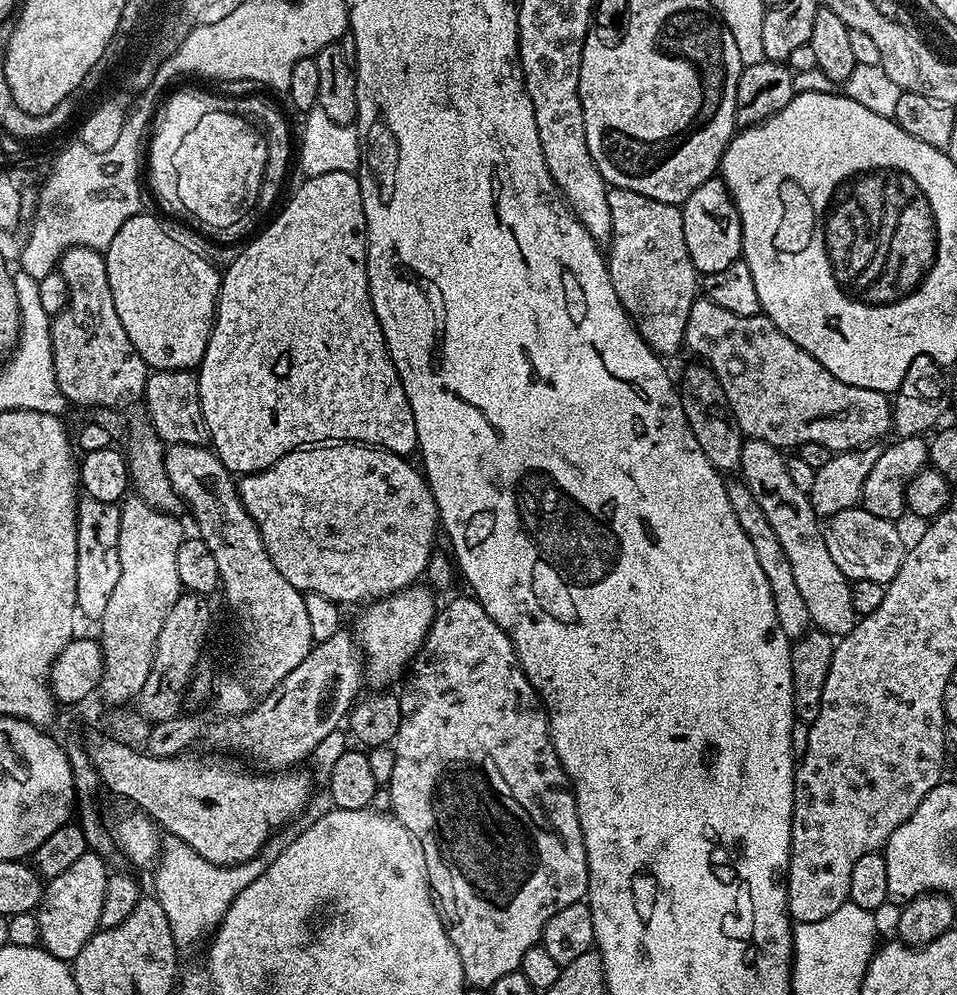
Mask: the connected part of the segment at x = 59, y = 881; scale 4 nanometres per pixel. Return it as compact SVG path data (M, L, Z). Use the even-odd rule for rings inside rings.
M87 851L76 859L58 878L44 884L44 894L35 909L40 931L40 944L54 958L75 961L76 955L90 942L100 928L102 902L106 902L106 882L110 875L109 861L94 851Z

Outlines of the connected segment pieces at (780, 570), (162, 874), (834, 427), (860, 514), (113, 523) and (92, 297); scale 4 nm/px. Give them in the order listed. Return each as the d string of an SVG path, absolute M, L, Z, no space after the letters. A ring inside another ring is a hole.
M743 482L728 484L730 506L734 506L734 514L746 534L750 538L750 546L754 546L754 554L758 554L758 563L762 565L762 574L766 574L766 582L770 582L770 594L774 594L774 614L778 614L778 626L782 626L782 634L786 634L789 641L795 642L809 631L812 619L810 610L806 610L806 601L794 582L794 574L790 570L790 562L782 546L778 542L778 534L774 534L770 522L766 522L766 514L762 514L762 506L754 502L754 494Z
M317 791L309 800L308 807L291 824L285 824L283 828L273 832L264 843L263 852L245 864L229 866L206 862L202 854L186 846L186 842L182 842L177 836L165 835L162 840L162 853L154 868L154 873L156 872L154 895L162 910L166 910L166 918L170 918L170 930L177 945L184 946L196 941L206 929L205 934L219 923L236 895L247 884L254 882L254 878L262 875L268 869L268 864L274 862L274 858L278 858L278 854L282 854L282 850L286 850L286 846L290 846L290 842L294 842L298 834L310 830L310 826L314 826L314 822L318 822L318 818L322 818L322 814L326 814L333 807L328 791Z
M698 298L690 306L690 318L686 318L684 348L696 355L693 357L703 358L718 382L722 382L726 402L730 402L730 410L740 431L749 440L770 442L770 446L781 450L799 450L804 444L817 444L826 446L835 454L880 442L878 440L893 431L893 405L885 393L850 386L834 378L822 362L806 354L802 346L790 342L790 338L786 338L786 334L782 334L766 315L730 314L730 310L722 310L722 306L707 298Z
M863 506L839 510L833 516L827 517L824 541L826 546L830 546L834 562L838 562L838 570L842 570L842 574L846 574L852 582L865 580L886 586L898 574L907 552L895 521L878 518L867 512Z
M83 495L76 505L76 564L75 594L79 615L99 622L110 593L121 574L118 557L118 534L121 528L120 507L114 503L100 502L98 499Z
M70 248L60 258L58 270L66 278L68 290L67 305L51 321L51 342L53 346L54 370L57 385L71 405L87 408L118 408L143 395L148 377L148 367L138 350L123 329L115 309L114 298L106 278L106 262L103 251L94 248Z

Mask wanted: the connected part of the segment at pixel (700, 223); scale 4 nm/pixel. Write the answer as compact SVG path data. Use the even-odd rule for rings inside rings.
M715 176L702 186L696 187L690 198L681 204L680 209L683 214L683 234L686 237L687 250L697 273L705 276L726 270L726 267L741 257L743 240L740 215L723 180Z

